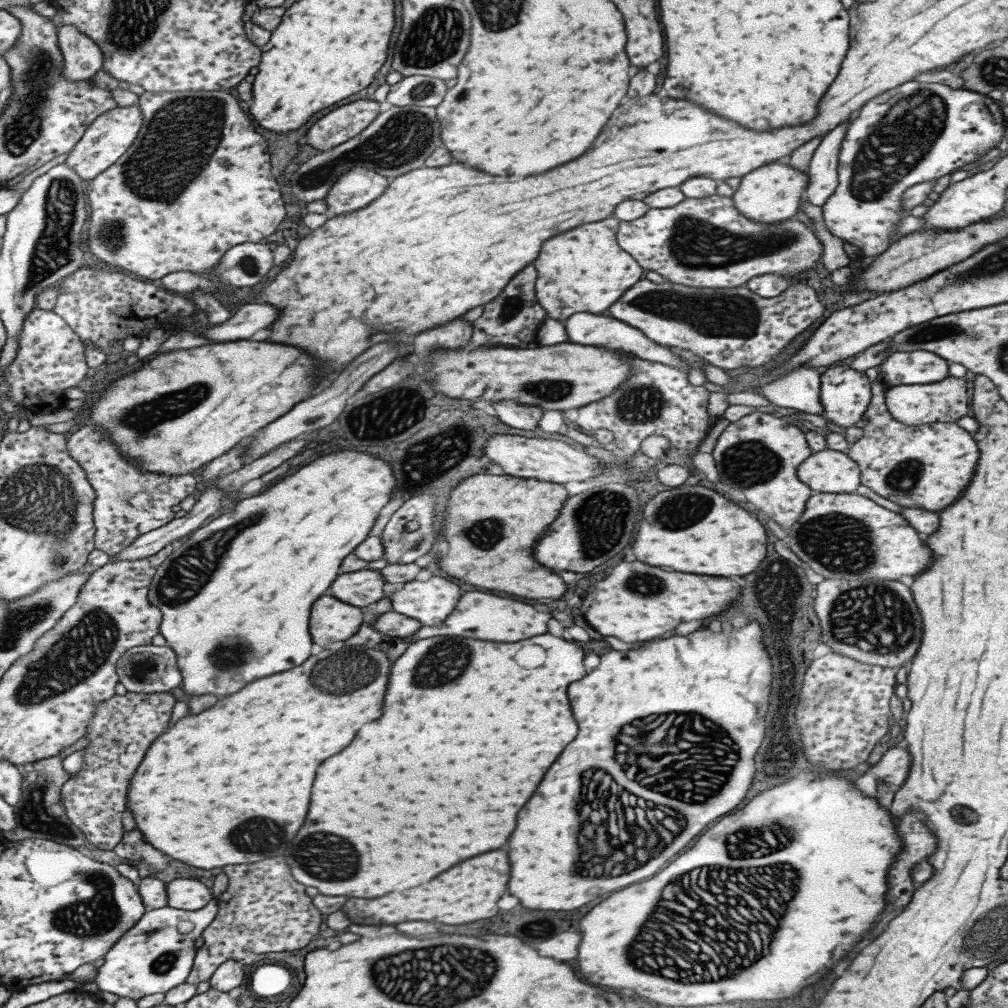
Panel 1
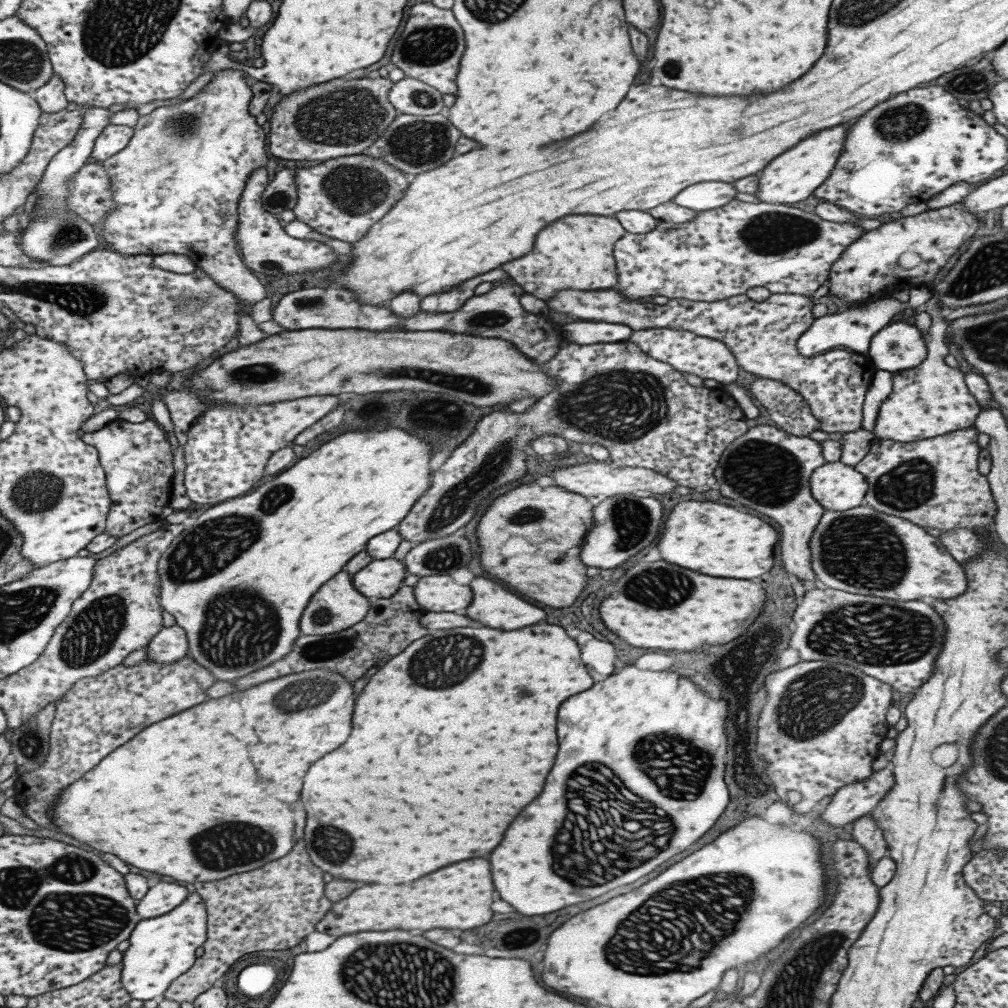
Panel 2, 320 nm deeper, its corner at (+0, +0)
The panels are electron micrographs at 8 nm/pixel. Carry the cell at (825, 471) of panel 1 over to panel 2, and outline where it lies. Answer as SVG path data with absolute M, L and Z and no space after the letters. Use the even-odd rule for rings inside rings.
M829 462L813 469L810 474L809 488L813 500L817 501L824 510L843 512L863 504L862 498L868 489L865 477L857 472L853 466L841 464L841 462Z

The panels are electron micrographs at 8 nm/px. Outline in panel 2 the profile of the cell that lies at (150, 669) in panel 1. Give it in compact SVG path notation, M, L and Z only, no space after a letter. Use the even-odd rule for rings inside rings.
M175 623L167 627L162 626L145 648L145 658L162 665L173 664L189 654L184 630Z

